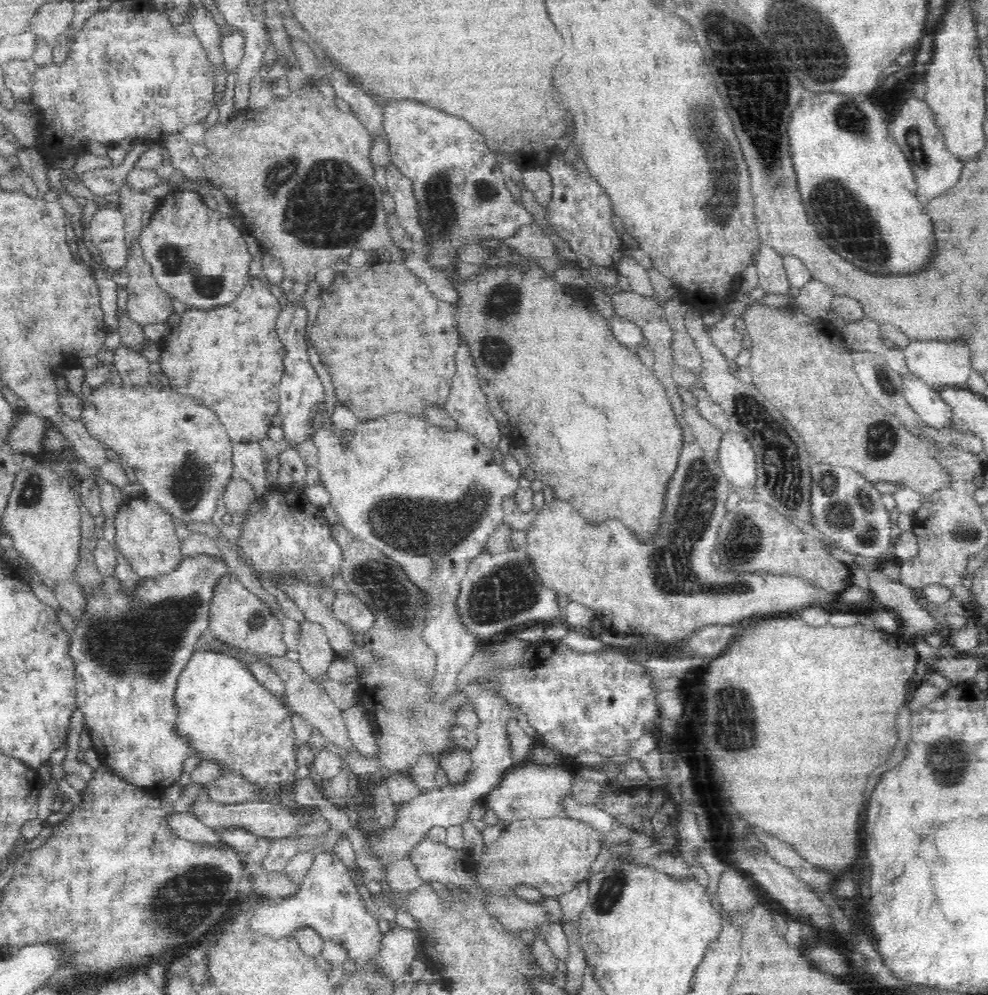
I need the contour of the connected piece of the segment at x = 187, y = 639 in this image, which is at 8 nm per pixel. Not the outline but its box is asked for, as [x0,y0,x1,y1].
[70,552,232,790]

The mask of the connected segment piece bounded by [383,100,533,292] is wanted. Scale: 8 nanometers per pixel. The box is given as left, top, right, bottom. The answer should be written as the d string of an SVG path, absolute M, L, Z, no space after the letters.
M402 100L383 103L384 126L387 134L387 142L391 150L392 162L401 173L412 181L412 192L416 197L416 215L418 223L423 229L425 242L416 245L424 252L424 261L430 265L430 269L436 269L444 274L450 281L450 287L457 292L459 286L468 280L463 280L456 272L460 248L464 244L480 244L486 239L506 240L516 236L518 228L522 224L532 222L531 214L522 204L516 204L510 191L504 183L505 175L496 162L495 152L487 147L480 132L476 132L466 120L448 116L444 112L438 112L434 108L426 108L422 104Z

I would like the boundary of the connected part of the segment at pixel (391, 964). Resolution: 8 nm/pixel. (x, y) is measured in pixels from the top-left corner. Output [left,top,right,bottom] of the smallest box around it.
[379,927,418,979]

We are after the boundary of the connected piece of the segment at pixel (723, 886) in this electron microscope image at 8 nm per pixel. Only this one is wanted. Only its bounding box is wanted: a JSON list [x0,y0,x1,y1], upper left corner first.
[717,867,757,911]

